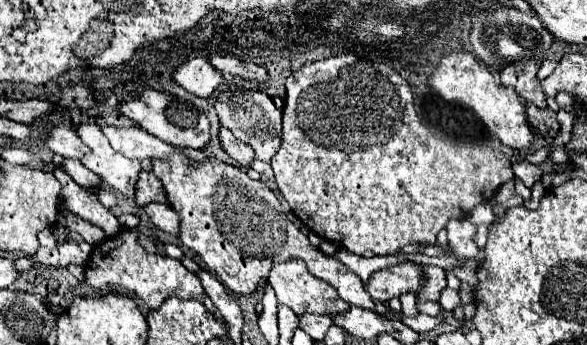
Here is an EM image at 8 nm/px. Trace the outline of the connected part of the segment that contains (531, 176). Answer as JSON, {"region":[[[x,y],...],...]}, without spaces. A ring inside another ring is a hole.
{"region":[[[525,160],[513,164],[513,172],[515,172],[515,176],[517,176],[527,188],[533,188],[533,184],[539,180],[541,174],[552,173],[556,168],[556,164],[552,165],[544,163],[543,166],[533,166],[533,164],[525,162]]]}

